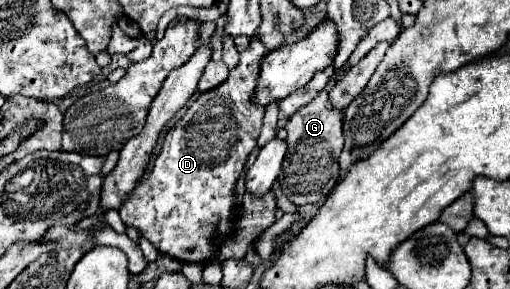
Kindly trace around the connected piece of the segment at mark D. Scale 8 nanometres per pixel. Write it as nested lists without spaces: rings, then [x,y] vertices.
[[[255,37],[241,53],[239,65],[229,71],[229,77],[221,85],[203,91],[187,109],[187,113],[177,121],[177,125],[165,133],[161,151],[157,153],[149,175],[135,185],[135,191],[127,195],[127,203],[123,203],[119,209],[121,221],[135,227],[149,243],[155,245],[159,253],[169,255],[181,263],[205,265],[217,257],[219,245],[231,237],[237,217],[237,213],[233,213],[237,211],[237,179],[243,171],[245,159],[257,145],[261,131],[263,107],[253,101],[253,91],[259,81],[263,57],[265,45]]]

